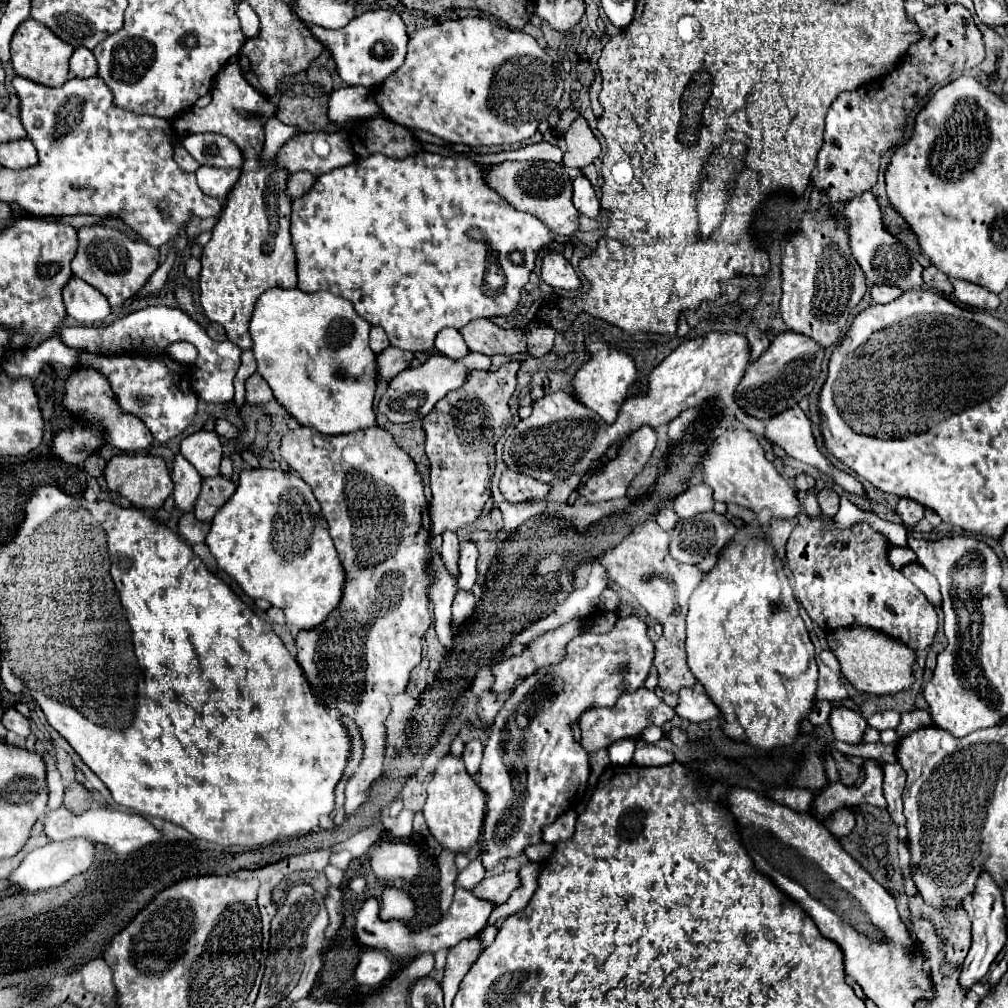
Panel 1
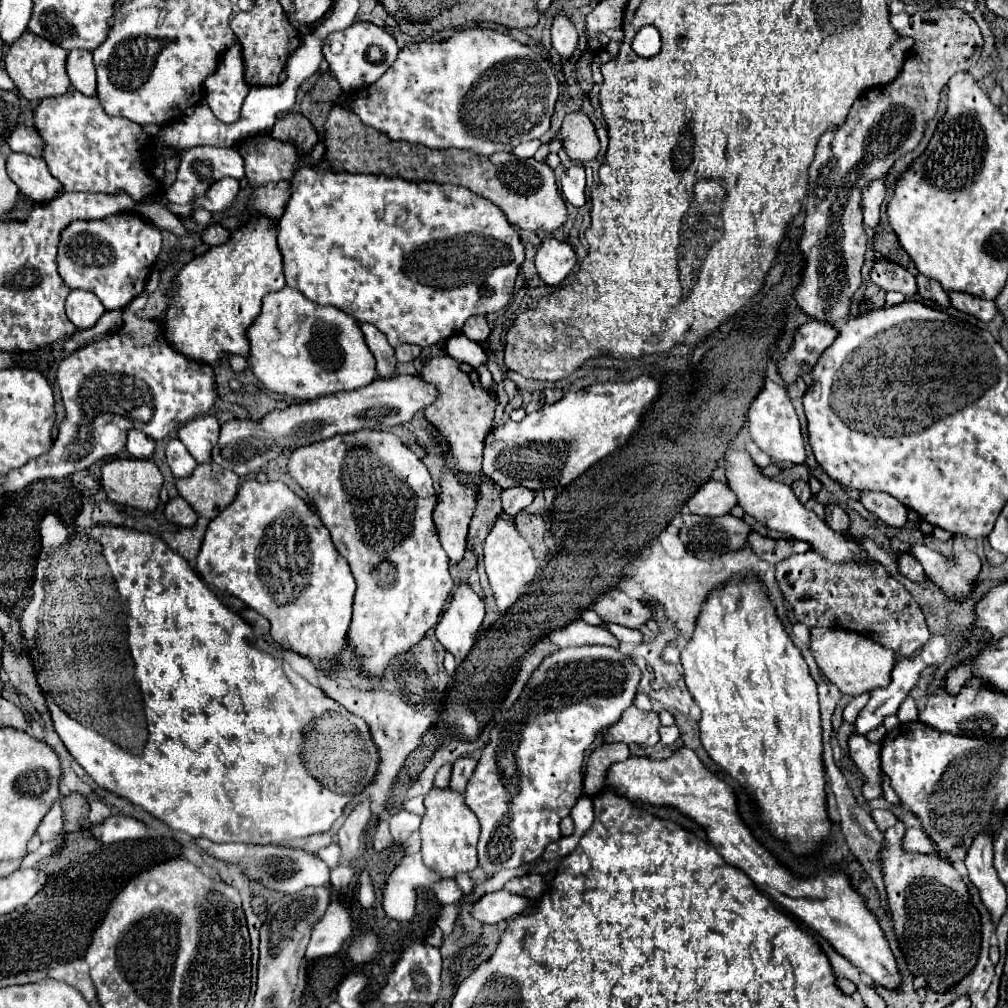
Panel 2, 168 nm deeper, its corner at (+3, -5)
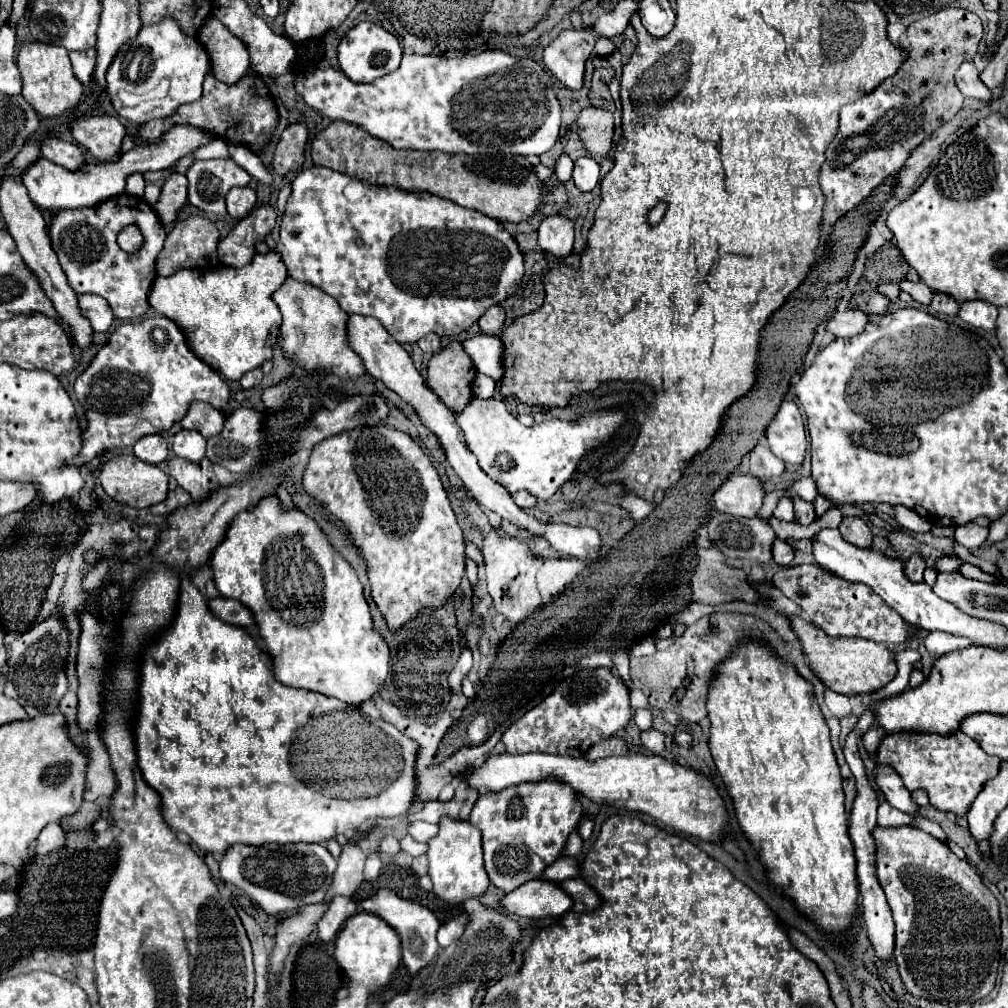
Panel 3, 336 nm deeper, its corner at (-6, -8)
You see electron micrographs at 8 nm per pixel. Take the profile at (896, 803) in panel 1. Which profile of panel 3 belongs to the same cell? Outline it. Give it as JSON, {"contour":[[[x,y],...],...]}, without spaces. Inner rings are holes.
{"contour":[[[876,829],[874,837],[878,847],[878,879],[884,887],[886,901],[896,923],[894,957],[906,989],[914,997],[938,1001],[946,1007],[982,1001],[994,987],[1000,961],[1000,915],[996,897],[982,883],[980,875],[968,861],[958,859],[940,839],[920,829]]]}

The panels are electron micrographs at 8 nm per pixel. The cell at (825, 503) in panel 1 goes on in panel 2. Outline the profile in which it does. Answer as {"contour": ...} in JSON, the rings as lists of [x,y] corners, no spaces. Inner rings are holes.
{"contour":[[[825,506],[825,522],[835,530],[835,532],[847,532],[849,530],[849,516],[845,510],[839,506]]]}

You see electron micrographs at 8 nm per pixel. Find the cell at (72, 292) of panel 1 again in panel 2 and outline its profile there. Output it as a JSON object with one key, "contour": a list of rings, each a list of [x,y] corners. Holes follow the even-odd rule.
{"contour":[[[71,290],[65,302],[65,310],[79,330],[93,328],[97,320],[105,314],[105,308],[99,298],[87,290]]]}

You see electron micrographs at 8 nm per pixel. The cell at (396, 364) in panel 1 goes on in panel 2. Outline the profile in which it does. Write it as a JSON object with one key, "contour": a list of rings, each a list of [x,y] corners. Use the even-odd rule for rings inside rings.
{"contour":[[[401,344],[399,348],[395,348],[395,356],[399,362],[411,362],[419,354],[421,354],[421,350],[415,348],[415,344]]]}

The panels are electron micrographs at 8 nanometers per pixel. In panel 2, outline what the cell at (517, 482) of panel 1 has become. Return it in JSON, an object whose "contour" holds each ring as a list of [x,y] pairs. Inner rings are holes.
{"contour":[[[515,486],[515,488],[507,488],[501,492],[501,500],[503,500],[503,510],[511,516],[515,516],[519,510],[525,510],[531,502],[533,502],[533,492],[523,488],[523,486]]]}

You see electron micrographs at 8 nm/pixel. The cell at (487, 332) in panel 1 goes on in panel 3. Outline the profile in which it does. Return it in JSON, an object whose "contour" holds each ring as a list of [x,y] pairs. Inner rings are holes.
{"contour":[[[500,305],[490,307],[490,309],[480,317],[478,325],[480,325],[480,331],[482,331],[482,333],[486,333],[486,335],[496,335],[496,333],[502,329],[502,325],[504,325],[504,309],[502,309]]]}

